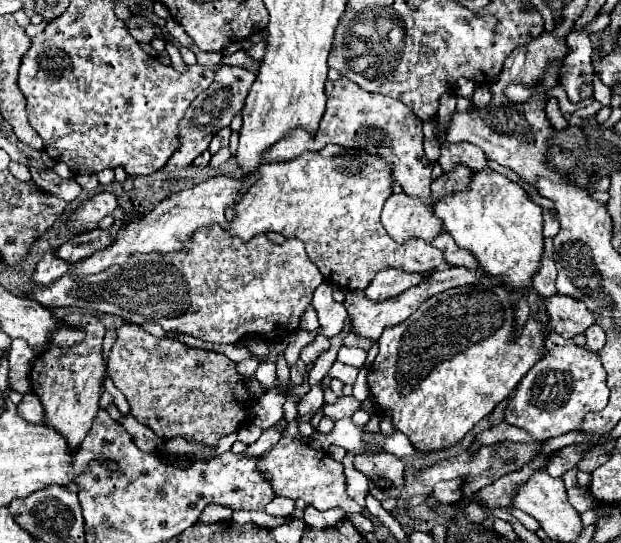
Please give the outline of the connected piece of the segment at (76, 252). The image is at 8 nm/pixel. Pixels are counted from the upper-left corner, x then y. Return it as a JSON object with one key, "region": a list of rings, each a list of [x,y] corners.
{"region":[[[116,220],[110,230],[100,230],[100,228],[96,228],[96,230],[92,230],[92,232],[78,234],[78,236],[70,238],[68,242],[64,242],[60,248],[56,248],[54,254],[56,254],[60,260],[66,260],[68,264],[74,264],[74,262],[78,262],[80,258],[86,258],[86,256],[94,254],[96,250],[106,248],[106,246],[114,240],[120,224],[122,224],[122,220]]]}

